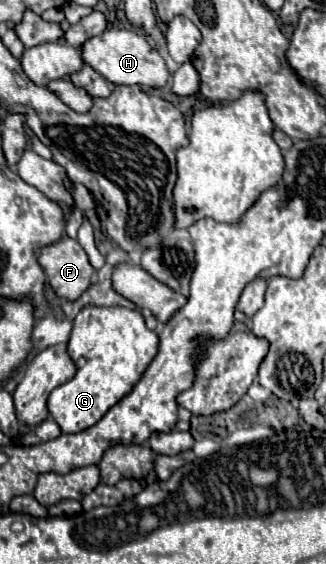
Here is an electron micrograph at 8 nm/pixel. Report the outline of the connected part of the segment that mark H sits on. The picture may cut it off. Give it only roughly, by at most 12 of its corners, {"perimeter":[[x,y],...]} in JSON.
{"perimeter":[[106,29],[82,59],[116,85],[164,87],[162,55],[136,31]]}

